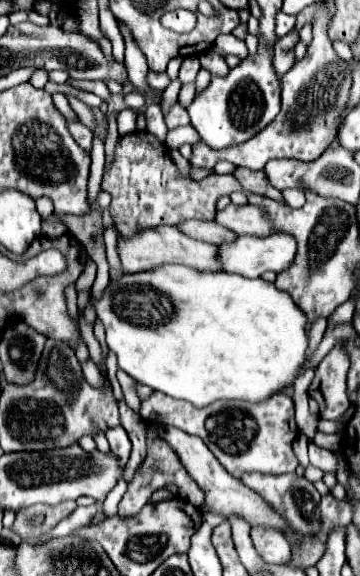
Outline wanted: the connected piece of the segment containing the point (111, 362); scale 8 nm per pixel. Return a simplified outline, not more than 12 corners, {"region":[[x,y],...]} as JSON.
{"region":[[110,350],[105,364],[107,378],[117,401],[123,399],[116,377],[117,357]]}

